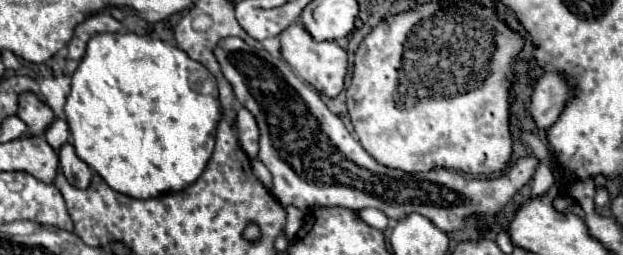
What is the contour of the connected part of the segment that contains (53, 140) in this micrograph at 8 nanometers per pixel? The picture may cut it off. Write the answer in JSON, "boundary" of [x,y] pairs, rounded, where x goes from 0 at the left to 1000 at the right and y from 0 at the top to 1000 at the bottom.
{"boundary":[[[90,463],[71,518],[71,541],[74,557],[87,580],[87,588],[96,588],[100,565],[106,565],[112,549],[112,518],[109,518],[109,486],[106,471],[96,471]]]}

